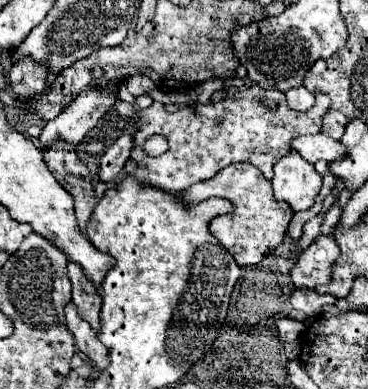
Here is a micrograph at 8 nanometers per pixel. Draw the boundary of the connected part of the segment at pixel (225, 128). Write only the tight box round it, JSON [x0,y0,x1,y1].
[130,85,330,191]

